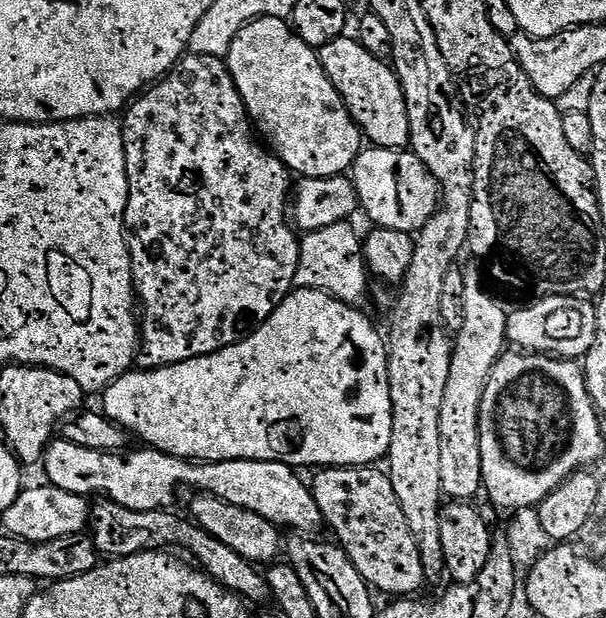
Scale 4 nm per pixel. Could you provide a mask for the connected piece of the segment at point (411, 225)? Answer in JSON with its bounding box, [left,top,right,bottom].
[349,146,437,233]

